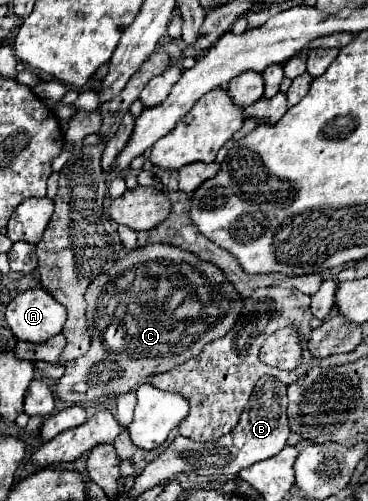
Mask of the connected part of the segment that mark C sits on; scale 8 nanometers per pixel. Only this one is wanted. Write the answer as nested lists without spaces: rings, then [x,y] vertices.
[[[153,243],[129,251],[107,273],[101,273],[91,281],[85,293],[87,321],[91,323],[91,349],[65,365],[65,375],[57,383],[57,395],[69,403],[123,395],[145,383],[151,373],[169,371],[187,359],[197,357],[207,343],[223,337],[243,311],[241,295],[227,277],[223,279],[223,275],[225,273],[215,263],[201,261],[197,255],[175,245]]]

